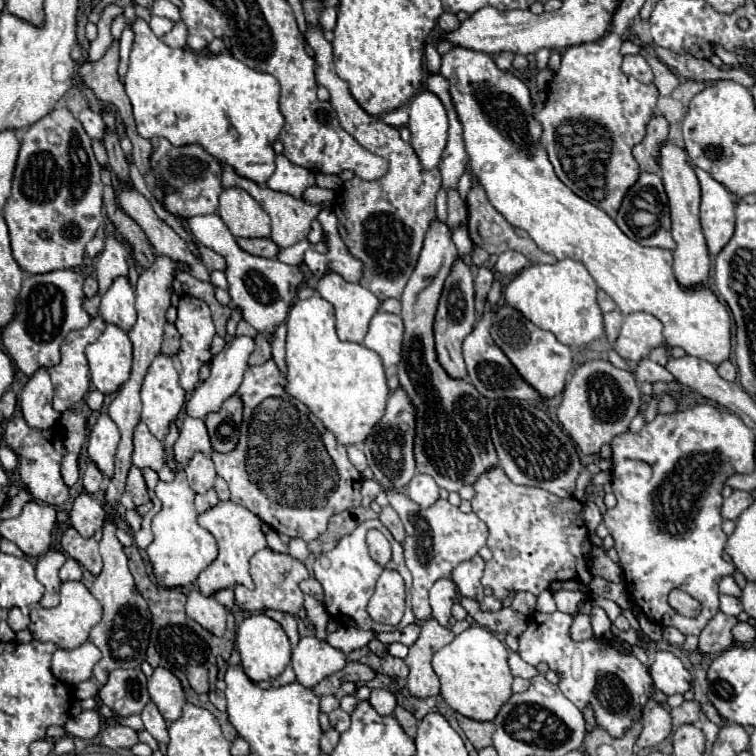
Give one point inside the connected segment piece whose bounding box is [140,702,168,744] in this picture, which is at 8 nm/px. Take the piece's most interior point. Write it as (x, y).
(153, 722)

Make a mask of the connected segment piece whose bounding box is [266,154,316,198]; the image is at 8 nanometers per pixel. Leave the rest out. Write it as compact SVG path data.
M284 154L276 156L276 172L268 178L268 188L286 192L294 198L304 198L306 188L316 186L316 178L310 170L292 164Z

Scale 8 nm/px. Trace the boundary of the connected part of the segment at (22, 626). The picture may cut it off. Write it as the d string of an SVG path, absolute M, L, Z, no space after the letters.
M12 608L8 612L8 626L14 630L14 632L20 632L20 630L26 630L30 624L30 618L24 616L18 608Z

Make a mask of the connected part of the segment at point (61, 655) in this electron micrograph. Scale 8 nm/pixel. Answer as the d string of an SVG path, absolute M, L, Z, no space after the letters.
M84 642L74 650L56 650L52 656L52 674L66 686L76 686L92 678L92 668L100 660L100 650L92 642Z

